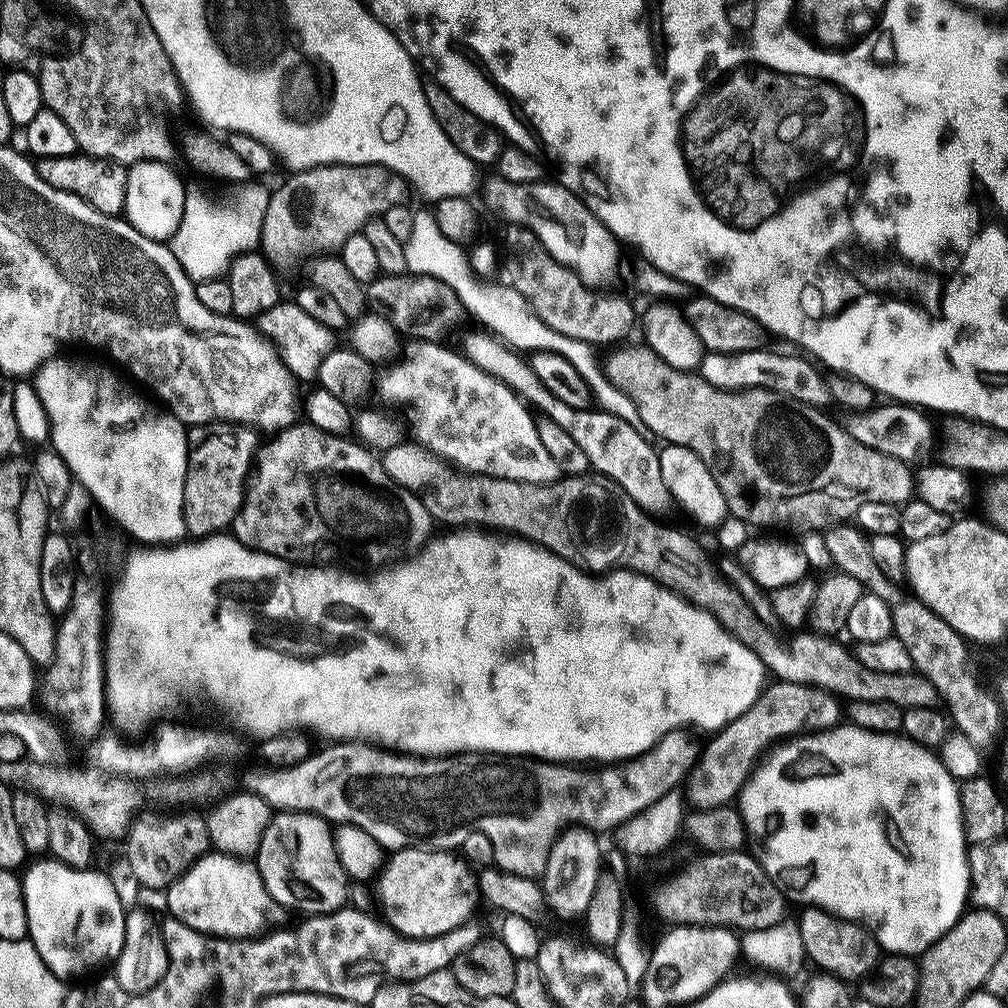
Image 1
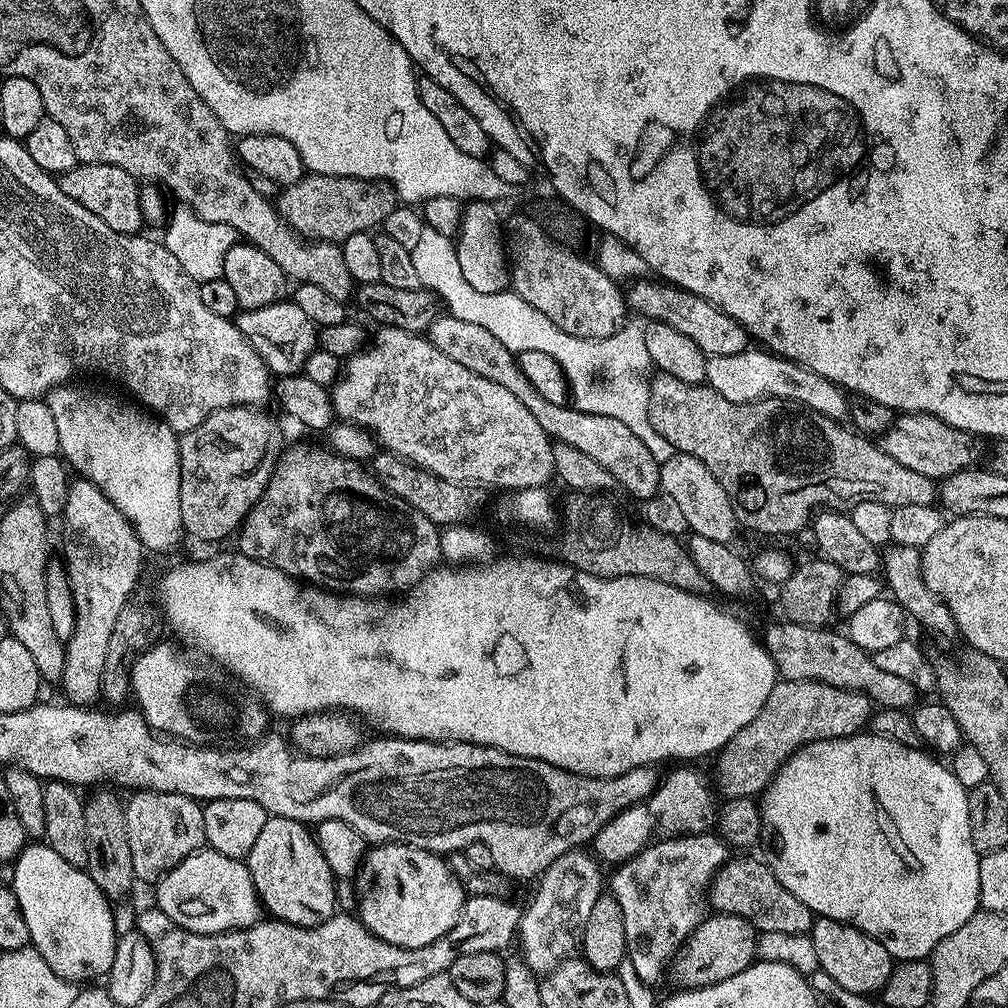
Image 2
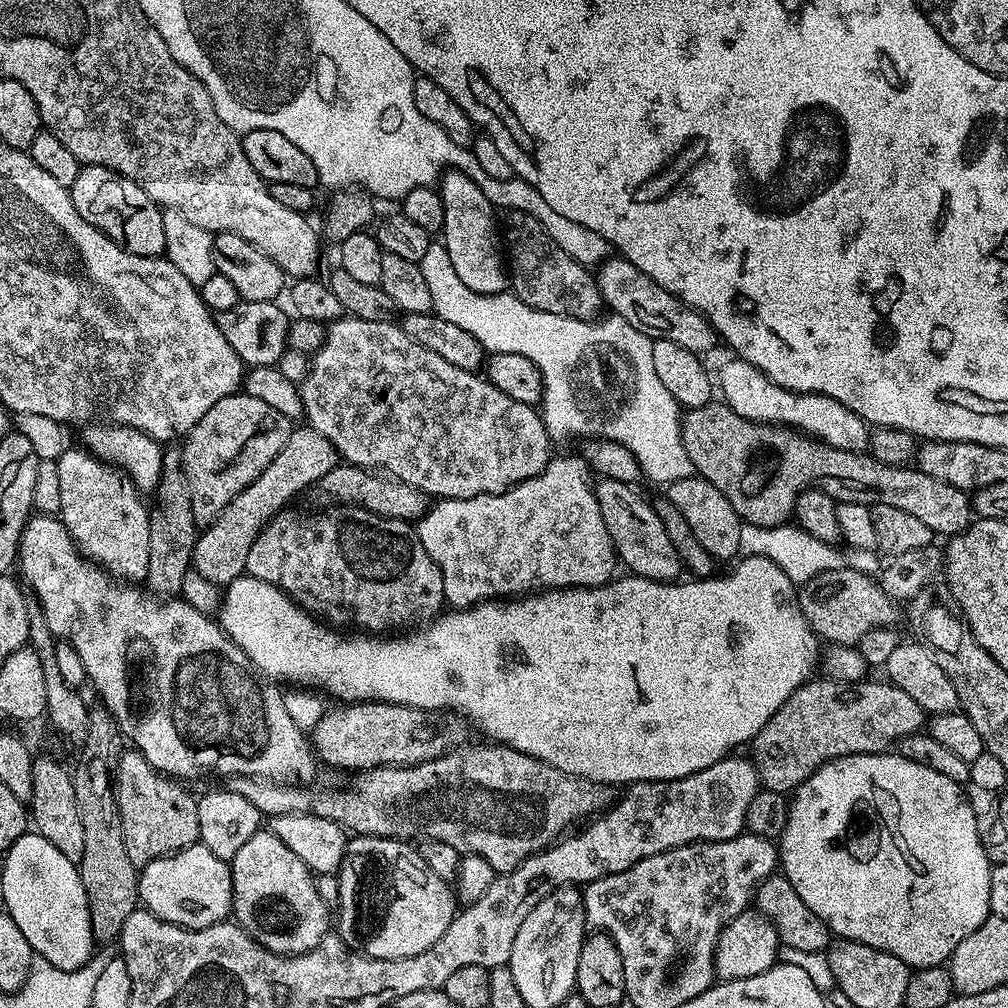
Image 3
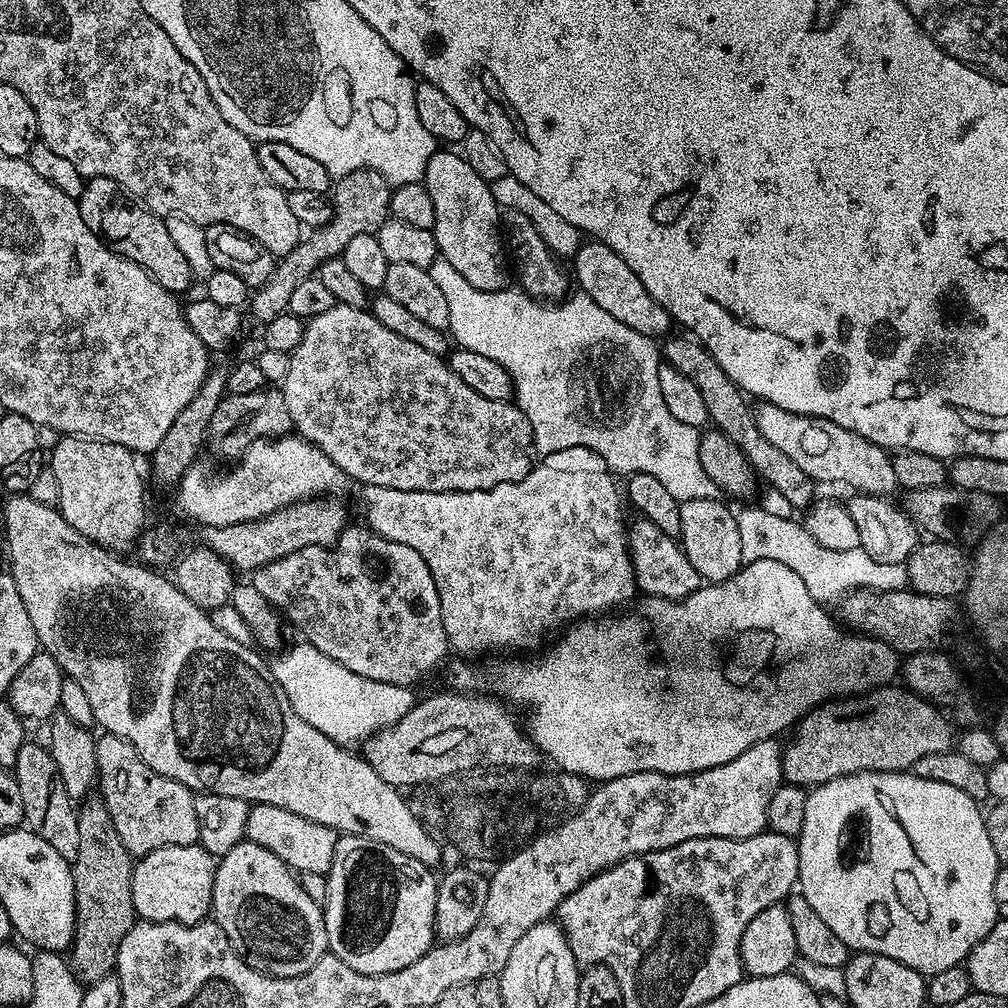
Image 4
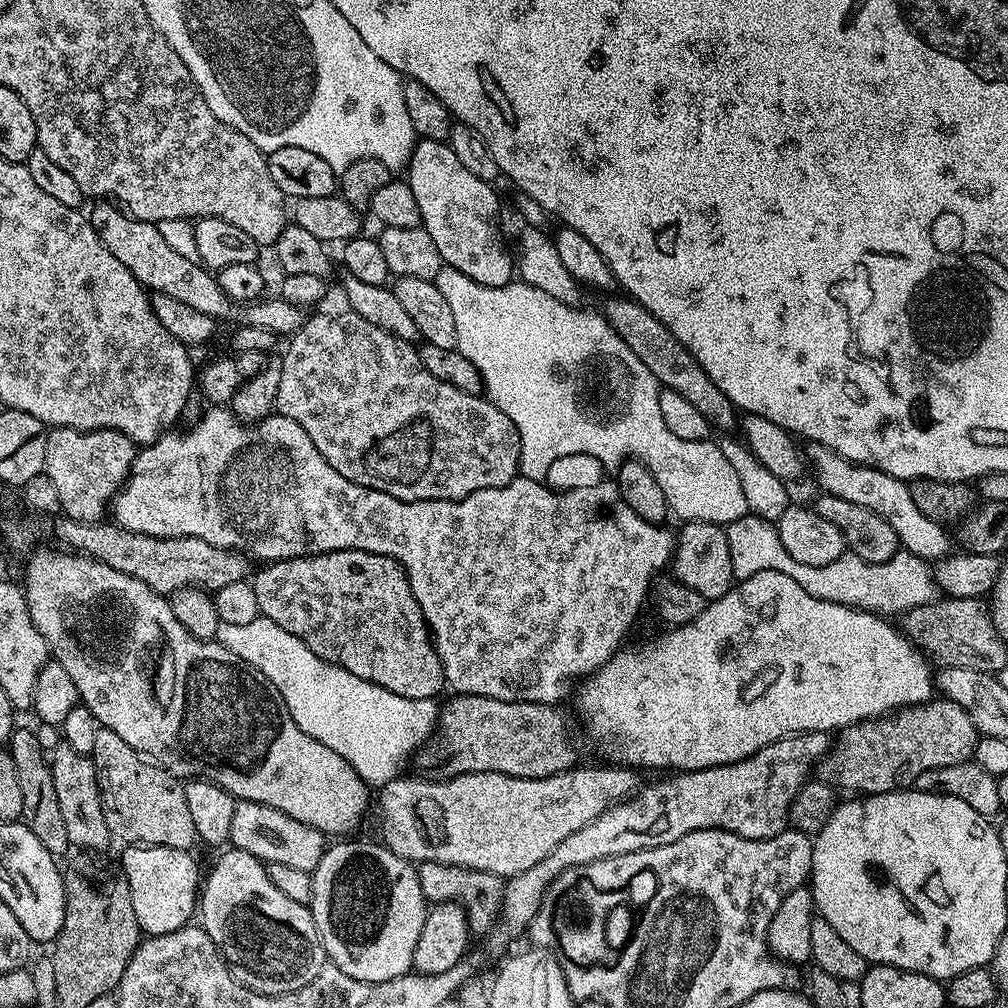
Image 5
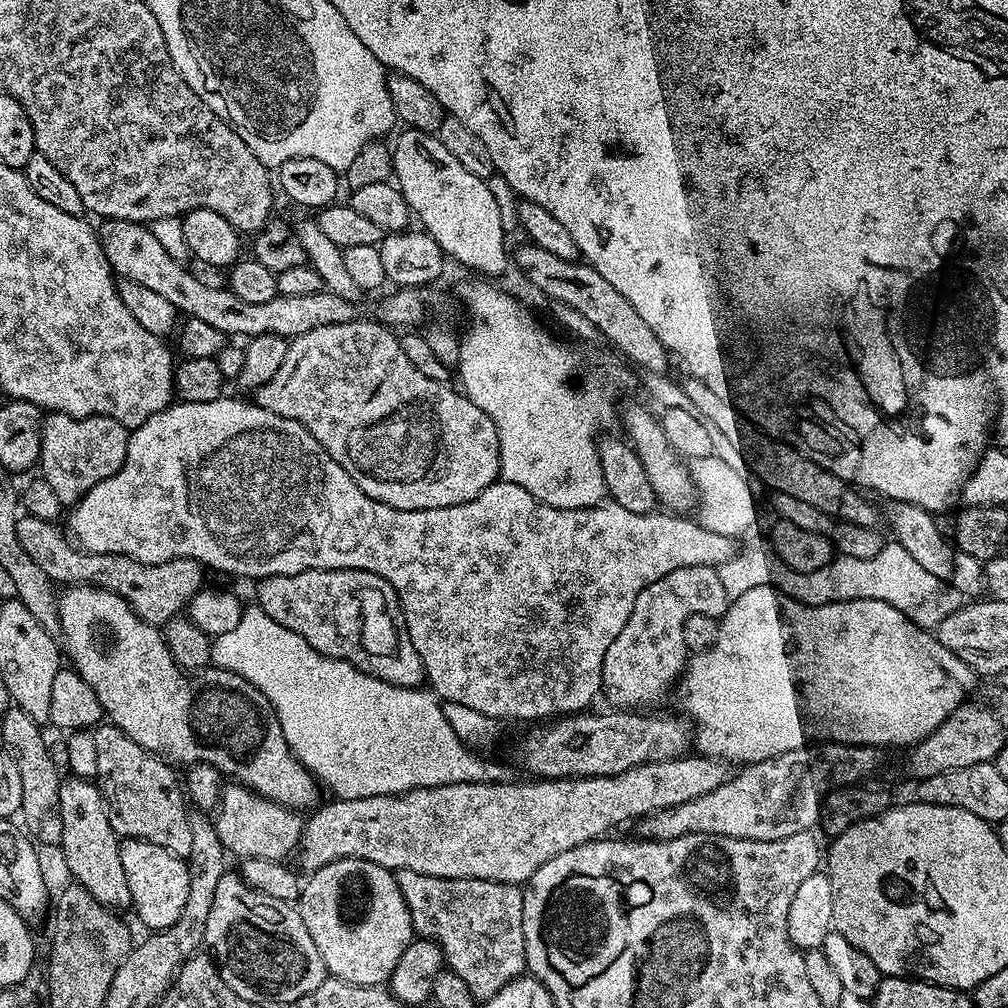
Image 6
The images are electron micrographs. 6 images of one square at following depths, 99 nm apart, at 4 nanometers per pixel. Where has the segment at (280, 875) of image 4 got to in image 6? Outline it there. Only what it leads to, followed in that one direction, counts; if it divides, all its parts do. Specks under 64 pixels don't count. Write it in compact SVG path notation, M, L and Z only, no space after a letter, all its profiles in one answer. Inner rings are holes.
M232 870L225 871L222 882L218 882L218 890L214 890L204 944L214 957L226 986L230 986L238 998L258 1002L262 1006L287 1006L302 998L302 994L310 994L326 979L326 969L318 954L318 946L314 946L314 938L310 938L310 930L306 930L306 922L302 922L299 907L254 890Z

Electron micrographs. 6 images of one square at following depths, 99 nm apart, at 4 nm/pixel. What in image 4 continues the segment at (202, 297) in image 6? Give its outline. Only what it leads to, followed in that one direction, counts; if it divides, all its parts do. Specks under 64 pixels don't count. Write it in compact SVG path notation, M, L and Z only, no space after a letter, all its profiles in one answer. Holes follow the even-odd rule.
M94 178L84 185L79 198L82 222L94 230L94 234L111 252L142 266L158 283L173 294L181 294L194 284L192 267L178 246L170 238L170 230L164 225L165 217L156 216L131 196L118 182L110 178Z

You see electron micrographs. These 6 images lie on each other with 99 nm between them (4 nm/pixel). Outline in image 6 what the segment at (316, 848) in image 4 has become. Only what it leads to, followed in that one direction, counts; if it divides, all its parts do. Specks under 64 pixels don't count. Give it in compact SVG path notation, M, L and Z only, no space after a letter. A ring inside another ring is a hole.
M235 782L229 783L221 792L220 802L214 809L214 823L225 853L232 855L233 852L236 858L287 861L287 856L299 849L300 835L304 833L304 820L299 811L283 808L278 802Z

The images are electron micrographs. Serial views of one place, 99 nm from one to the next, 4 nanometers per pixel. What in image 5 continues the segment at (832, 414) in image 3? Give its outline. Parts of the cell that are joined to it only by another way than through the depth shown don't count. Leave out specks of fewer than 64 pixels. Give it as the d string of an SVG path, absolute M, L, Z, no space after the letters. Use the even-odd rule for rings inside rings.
M809 443L807 447L806 456L810 461L811 471L812 468L816 471L821 493L846 498L846 502L854 502L854 506L862 506L862 510L870 510L878 514L878 518L886 518L886 522L890 522L894 529L894 534L898 534L903 551L929 562L943 560L949 555L948 536L943 532L945 529L918 510L905 481L895 480L893 476L877 468L867 468L865 464L850 462L837 452L823 448L821 444Z

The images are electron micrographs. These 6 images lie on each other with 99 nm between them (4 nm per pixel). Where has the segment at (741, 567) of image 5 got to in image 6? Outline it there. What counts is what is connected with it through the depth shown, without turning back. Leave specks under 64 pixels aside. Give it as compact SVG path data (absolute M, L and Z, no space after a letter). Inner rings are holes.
M898 542L885 543L884 549L874 558L850 558L837 555L822 570L799 572L790 570L782 561L774 558L767 543L748 544L739 549L733 560L727 560L719 569L722 582L729 597L735 598L754 590L756 586L771 584L773 588L802 604L833 604L847 600L877 600L902 610L920 628L935 630L942 618L950 618L958 610L962 597L954 586L942 582L935 574L930 574Z

